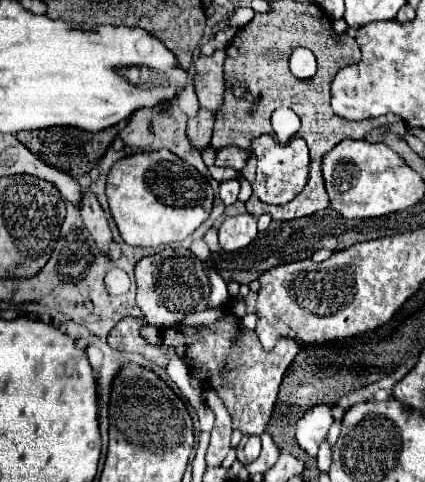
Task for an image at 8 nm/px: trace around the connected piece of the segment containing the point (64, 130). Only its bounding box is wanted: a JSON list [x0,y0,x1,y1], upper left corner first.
[17,121,127,177]

